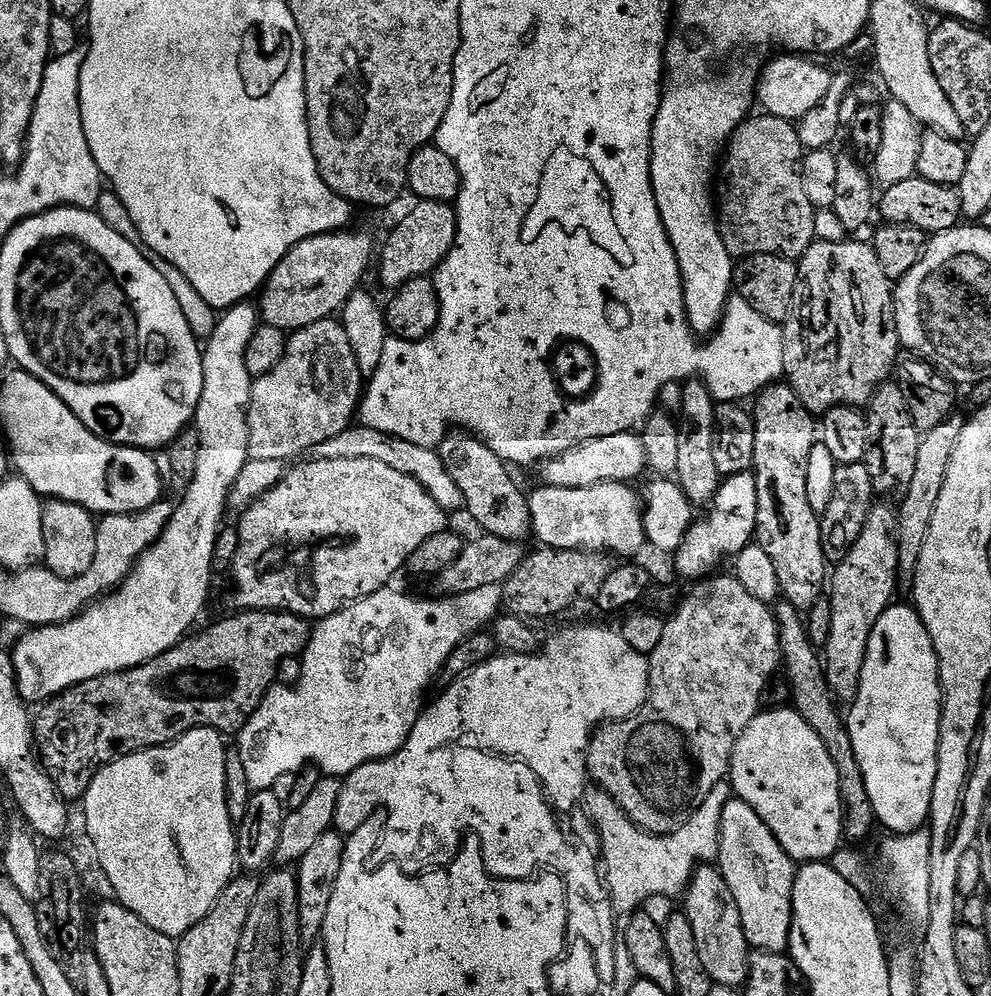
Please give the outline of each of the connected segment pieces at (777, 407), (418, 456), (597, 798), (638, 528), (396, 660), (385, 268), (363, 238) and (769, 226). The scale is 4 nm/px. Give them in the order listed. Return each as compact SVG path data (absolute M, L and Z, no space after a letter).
M773 382L755 397L754 419L756 424L754 462L752 467L758 482L758 522L755 543L770 554L774 570L778 570L778 582L783 599L795 608L807 610L825 595L826 581L830 576L830 565L824 559L820 537L820 516L806 498L806 466L810 462L810 450L818 442L818 420L806 410L802 398L787 382Z
M353 426L347 428L338 438L330 438L330 442L322 442L314 449L315 459L329 460L330 458L374 458L374 462L386 462L386 466L394 470L402 470L410 478L414 478L428 491L445 512L455 514L464 508L464 495L456 484L454 477L448 473L446 466L440 460L437 449L426 446L414 446L414 442L406 442L402 438L394 438L390 434L382 434L373 428Z
M727 779L718 782L714 790L710 790L708 803L704 804L688 819L687 825L678 832L667 832L664 836L655 836L642 829L629 818L616 804L606 790L593 787L590 800L600 804L598 823L602 826L605 849L614 853L614 878L622 886L624 884L648 884L647 893L651 896L679 897L687 889L701 865L715 861L720 855L720 827L722 826L722 810L734 798L731 783Z
M606 482L598 486L582 486L581 488L550 488L547 486L540 486L536 493L531 493L528 496L528 505L530 506L530 516L532 518L532 528L534 531L535 539L540 539L541 545L550 548L582 548L590 552L599 552L601 554L611 554L616 558L636 558L643 548L646 548L646 539L644 533L644 511L645 505L642 503L641 493L636 493L631 483L619 484L618 482Z
M499 584L494 586L482 586L482 590L470 590L466 594L455 597L452 604L425 604L422 600L415 600L412 596L407 596L404 592L399 592L396 586L389 586L362 598L357 604L350 604L340 612L335 612L333 616L325 616L313 627L312 637L305 650L302 666L302 676L299 681L289 690L273 690L264 695L264 700L258 706L258 710L246 722L242 733L242 751L246 762L246 778L251 783L253 789L270 790L282 774L298 773L301 769L309 765L316 765L321 770L336 770L332 768L344 768L351 770L362 766L366 762L384 760L388 756L393 756L410 738L414 726L418 722L422 709L425 707L426 699L424 695L428 692L428 687L432 684L435 676L439 677L444 671L444 664L454 654L454 650L472 633L487 629L498 616L501 615L504 602L504 589Z
M417 199L416 205L396 224L396 229L388 236L384 249L378 252L380 280L388 290L401 288L411 280L431 277L440 263L450 254L456 244L458 218L452 204L443 204L433 200Z
M341 230L338 232L324 232L321 236L311 236L286 254L282 262L268 276L262 291L258 296L258 316L263 323L282 330L285 334L297 332L300 328L314 326L314 322L333 319L344 307L344 303L355 290L364 284L364 275L368 267L374 264L374 248L372 252L372 236L368 232L352 232Z
M767 114L756 115L749 115L747 120L740 123L722 156L724 197L719 197L718 200L722 242L726 242L726 250L734 258L754 254L799 258L816 240L814 222L818 211L806 195L806 182L802 182L802 166L806 149L800 140L799 127L793 121Z

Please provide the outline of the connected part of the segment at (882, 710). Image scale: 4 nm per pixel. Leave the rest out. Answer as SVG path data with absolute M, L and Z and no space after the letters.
M893 603L882 618L878 618L878 626L874 626L874 634L870 634L858 694L849 708L852 709L846 712L846 723L850 742L854 742L854 754L858 754L858 766L862 766L862 778L866 778L866 794L870 794L879 827L889 828L887 831L892 834L917 832L929 823L932 814L934 782L938 774L942 693L936 651L922 618L911 603Z

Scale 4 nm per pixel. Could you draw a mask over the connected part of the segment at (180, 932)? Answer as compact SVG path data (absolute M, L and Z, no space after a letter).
M195 728L186 734L182 734L176 740L171 740L169 744L163 744L161 748L147 748L141 752L130 752L126 756L117 756L111 760L104 769L90 782L90 790L86 790L82 807L84 807L84 824L88 827L88 836L92 839L92 848L96 851L96 860L100 863L100 868L104 871L104 876L108 879L108 884L112 887L115 899L126 910L138 914L146 926L154 926L162 934L173 938L184 936L218 902L222 890L226 890L228 883L233 880L238 872L238 861L236 859L236 837L237 829L234 827L228 809L228 787L226 786L226 743L225 737L216 732L213 728Z

